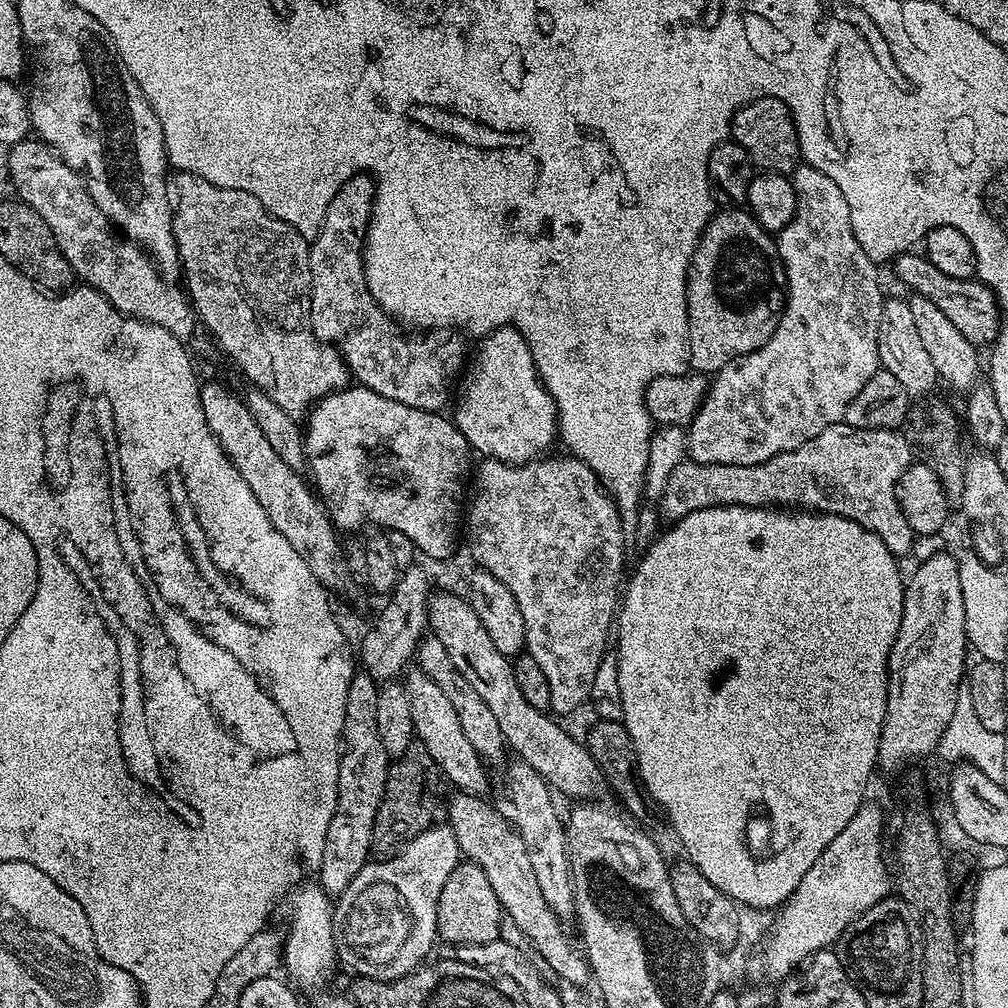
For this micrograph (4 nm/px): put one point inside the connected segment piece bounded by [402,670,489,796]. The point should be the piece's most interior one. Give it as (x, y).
(436, 728)

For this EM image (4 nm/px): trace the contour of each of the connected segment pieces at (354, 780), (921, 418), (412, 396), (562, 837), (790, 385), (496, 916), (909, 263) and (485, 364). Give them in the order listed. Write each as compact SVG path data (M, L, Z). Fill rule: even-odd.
M363 670L353 675L346 698L346 714L342 733L342 751L340 753L340 769L338 770L338 798L336 809L330 818L330 830L326 830L326 850L322 850L322 866L318 873L318 883L329 896L339 897L341 892L354 882L354 874L369 863L372 842L372 827L378 818L378 806L382 806L382 794L386 790L386 778L390 767L390 757L386 746L382 746L382 737L378 734L378 694L380 688L376 681L369 678Z
M920 398L909 407L908 418L902 425L902 435L912 445L915 455L930 470L934 470L934 478L942 482L948 492L949 505L956 506L960 502L959 490L966 482L966 451L960 445L960 432L962 436L962 420L956 417L956 412L944 400L930 400L932 398Z
M351 176L338 194L334 194L324 225L310 241L312 333L321 344L335 348L343 356L359 387L374 390L382 394L382 398L402 402L411 408L440 412L448 404L448 387L465 367L466 336L452 326L409 334L370 294L364 273L364 235L372 218L375 194L376 181L371 176Z
M513 759L508 768L508 796L512 799L511 823L520 833L522 842L526 846L526 854L534 865L534 875L538 878L538 887L542 890L542 898L554 910L554 914L561 922L568 922L576 915L576 899L572 889L572 871L568 865L568 834L562 812L556 809L552 801L553 789L548 781L534 770L526 761Z
M801 163L790 179L796 195L796 213L778 234L786 285L780 319L764 347L736 357L715 373L708 395L686 428L687 451L698 464L754 466L818 438L822 430L843 421L846 406L854 402L858 390L862 390L881 367L878 322L886 296L880 293L877 261L871 260L866 250L858 246L858 238L854 238L850 226L850 206L846 206L842 190L838 190L822 170Z
M461 862L446 878L446 886L442 886L442 894L438 894L438 918L436 934L441 941L459 946L462 944L481 944L501 939L500 920L502 909L498 902L498 894L490 886L486 874L477 864Z
M909 250L895 257L897 278L906 287L912 288L908 290L915 295L930 298L930 302L934 302L934 306L938 306L938 310L942 310L942 314L946 314L946 318L950 318L950 322L954 322L954 326L958 326L958 330L962 330L962 334L969 342L977 346L991 345L1000 333L1002 319L1002 309L997 304L996 296L992 293L991 288L986 284L981 284L976 278L970 280L950 278L930 263L927 256L923 254L915 256L916 254L915 251Z
M511 324L502 326L498 330L488 333L479 341L480 349L476 352L476 357L471 357L470 363L466 368L466 376L468 372L468 385L464 388L464 393L460 396L460 401L456 404L456 416L454 415L454 423L459 432L464 435L469 449L473 453L481 452L481 457L490 460L500 460L503 464L529 464L531 460L543 457L545 453L549 451L548 448L555 442L556 436L558 440L558 405L552 401L552 393L548 391L548 388L540 380L540 375L536 369L536 363L534 362L533 353L530 350L530 346L526 342L526 338L520 333L519 330L512 327Z

